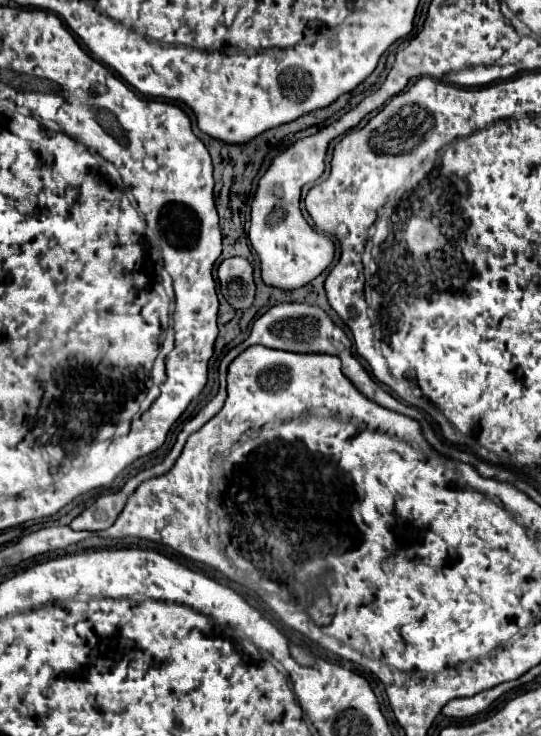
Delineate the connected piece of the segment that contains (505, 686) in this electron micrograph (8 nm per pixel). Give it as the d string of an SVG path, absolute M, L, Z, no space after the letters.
M510 681L510 683L502 683L490 691L482 691L474 697L464 697L464 699L454 699L450 701L442 713L446 717L470 717L470 715L476 715L480 713L482 709L486 709L494 699L498 699L504 691L510 691L512 687L518 687L518 681Z

